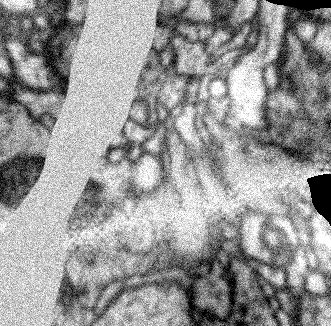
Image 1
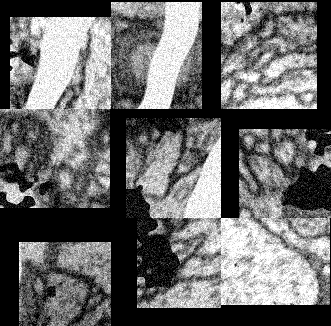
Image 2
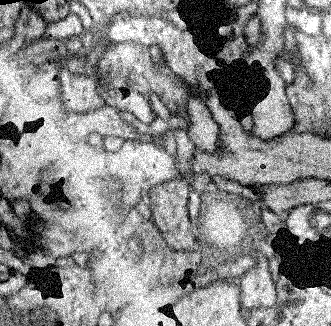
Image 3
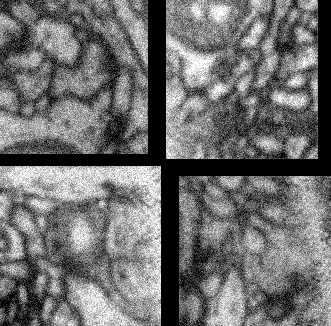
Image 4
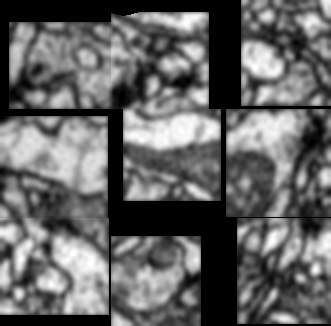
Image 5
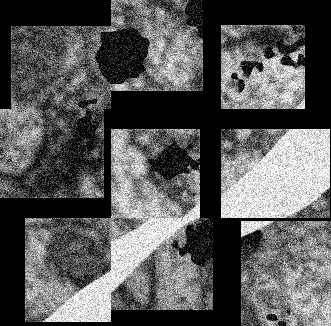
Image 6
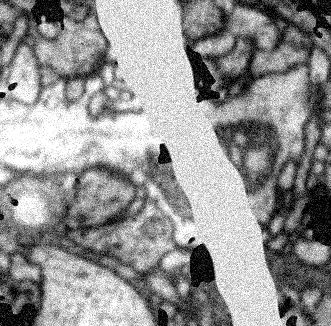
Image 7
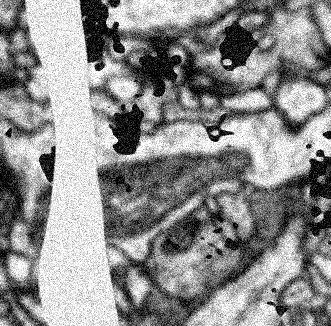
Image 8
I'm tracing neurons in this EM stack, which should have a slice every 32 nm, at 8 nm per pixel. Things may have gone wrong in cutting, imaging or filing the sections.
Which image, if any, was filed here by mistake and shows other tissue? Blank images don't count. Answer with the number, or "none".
6

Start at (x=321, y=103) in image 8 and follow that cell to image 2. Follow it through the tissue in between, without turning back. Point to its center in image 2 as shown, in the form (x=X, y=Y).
(x=156, y=177)

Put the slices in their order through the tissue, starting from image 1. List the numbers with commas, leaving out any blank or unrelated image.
1, 3, 2, 7, 4, 5, 8

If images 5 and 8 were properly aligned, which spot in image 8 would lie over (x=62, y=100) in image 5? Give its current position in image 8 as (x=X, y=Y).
(x=291, y=78)

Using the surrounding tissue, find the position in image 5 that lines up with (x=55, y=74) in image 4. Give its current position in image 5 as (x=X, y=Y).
(x=261, y=92)

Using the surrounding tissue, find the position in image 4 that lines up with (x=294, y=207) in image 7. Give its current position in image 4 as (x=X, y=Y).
(x=265, y=62)

